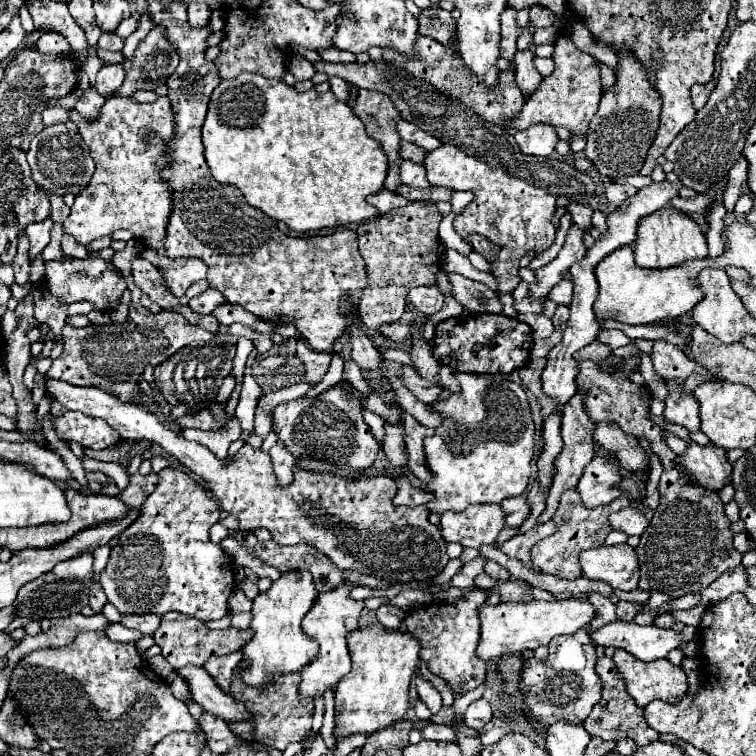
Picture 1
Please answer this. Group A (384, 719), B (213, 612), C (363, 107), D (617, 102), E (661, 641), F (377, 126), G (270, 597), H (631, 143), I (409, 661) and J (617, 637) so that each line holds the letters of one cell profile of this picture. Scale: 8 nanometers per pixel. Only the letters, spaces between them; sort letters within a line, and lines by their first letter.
A I
B
C F
D H
E J
G

